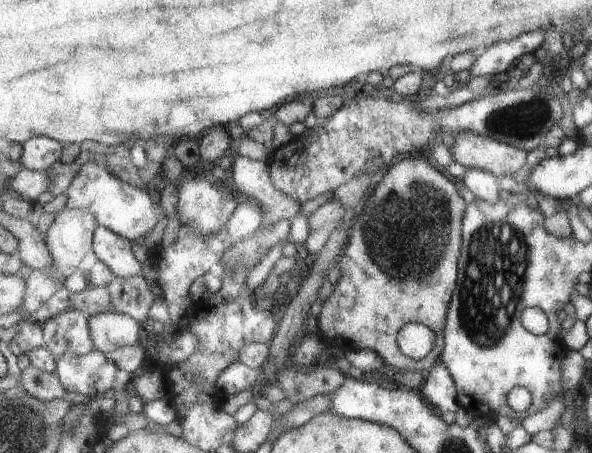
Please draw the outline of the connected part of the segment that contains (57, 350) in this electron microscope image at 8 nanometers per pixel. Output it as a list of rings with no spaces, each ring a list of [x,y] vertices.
[[[68,309],[48,319],[43,331],[45,346],[57,359],[68,352],[84,355],[95,350],[89,316],[78,309]]]

